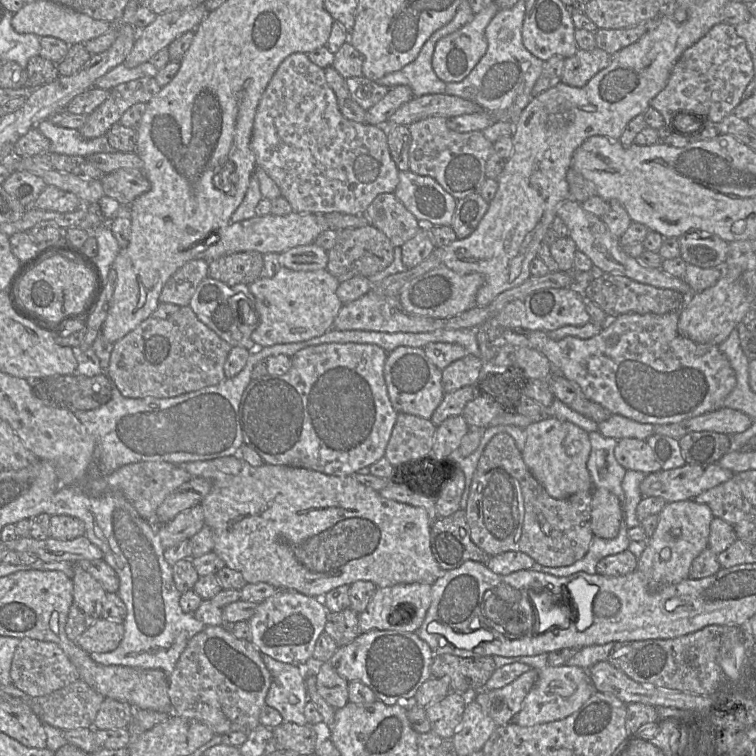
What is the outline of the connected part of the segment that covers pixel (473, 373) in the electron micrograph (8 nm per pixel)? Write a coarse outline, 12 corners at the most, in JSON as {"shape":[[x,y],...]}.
{"shape":[[467,354],[442,370],[444,393],[476,386],[482,360]]}

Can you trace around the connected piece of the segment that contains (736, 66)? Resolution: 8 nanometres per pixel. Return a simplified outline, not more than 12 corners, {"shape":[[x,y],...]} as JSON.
{"shape":[[719,23],[683,52],[650,101],[665,126],[717,124],[754,75],[746,41]]}

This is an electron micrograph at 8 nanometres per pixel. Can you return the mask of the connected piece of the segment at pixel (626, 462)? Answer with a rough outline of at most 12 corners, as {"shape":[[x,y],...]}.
{"shape":[[618,440],[614,456],[626,470],[662,470],[645,440]]}

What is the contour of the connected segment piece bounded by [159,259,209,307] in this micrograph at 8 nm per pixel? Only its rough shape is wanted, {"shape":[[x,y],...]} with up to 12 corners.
{"shape":[[188,261],[166,281],[159,303],[189,306],[208,276],[207,261]]}

